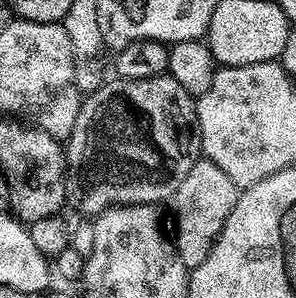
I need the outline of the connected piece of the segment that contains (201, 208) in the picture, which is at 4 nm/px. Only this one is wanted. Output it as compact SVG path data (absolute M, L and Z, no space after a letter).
M197 160L194 168L186 172L186 180L178 184L170 199L170 206L176 209L176 251L184 266L195 268L202 264L202 260L206 260L206 256L210 256L210 248L219 240L226 216L234 212L234 204L239 198L240 190L234 180L230 180L230 176L226 176L218 164Z

